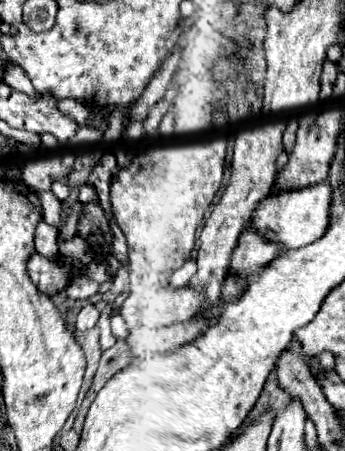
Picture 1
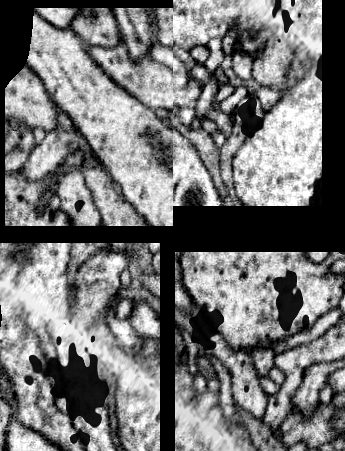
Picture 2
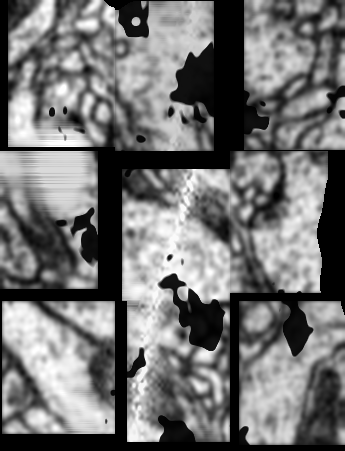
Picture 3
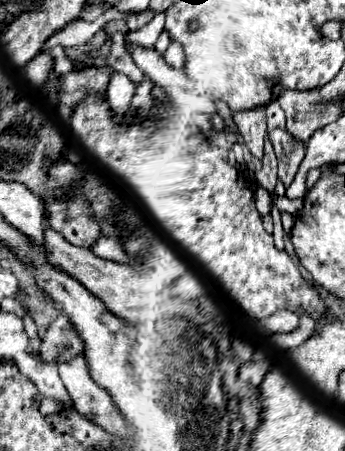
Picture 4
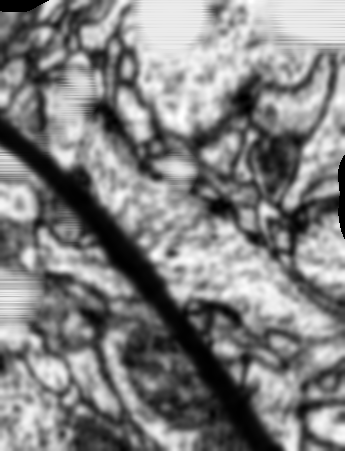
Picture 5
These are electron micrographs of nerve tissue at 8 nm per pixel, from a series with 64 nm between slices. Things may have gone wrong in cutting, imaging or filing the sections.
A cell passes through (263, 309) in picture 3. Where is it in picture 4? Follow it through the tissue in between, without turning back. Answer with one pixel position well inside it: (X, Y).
(283, 322)

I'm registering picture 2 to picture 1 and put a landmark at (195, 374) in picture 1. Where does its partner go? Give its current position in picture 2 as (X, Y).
(159, 154)

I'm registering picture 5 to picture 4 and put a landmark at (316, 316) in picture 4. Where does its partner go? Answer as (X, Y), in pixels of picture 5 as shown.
(303, 329)

